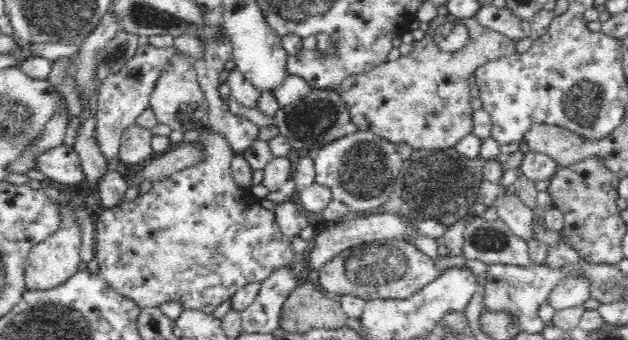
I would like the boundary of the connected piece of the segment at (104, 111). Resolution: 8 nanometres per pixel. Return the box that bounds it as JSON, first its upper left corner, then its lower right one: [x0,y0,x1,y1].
[96,36,183,163]

